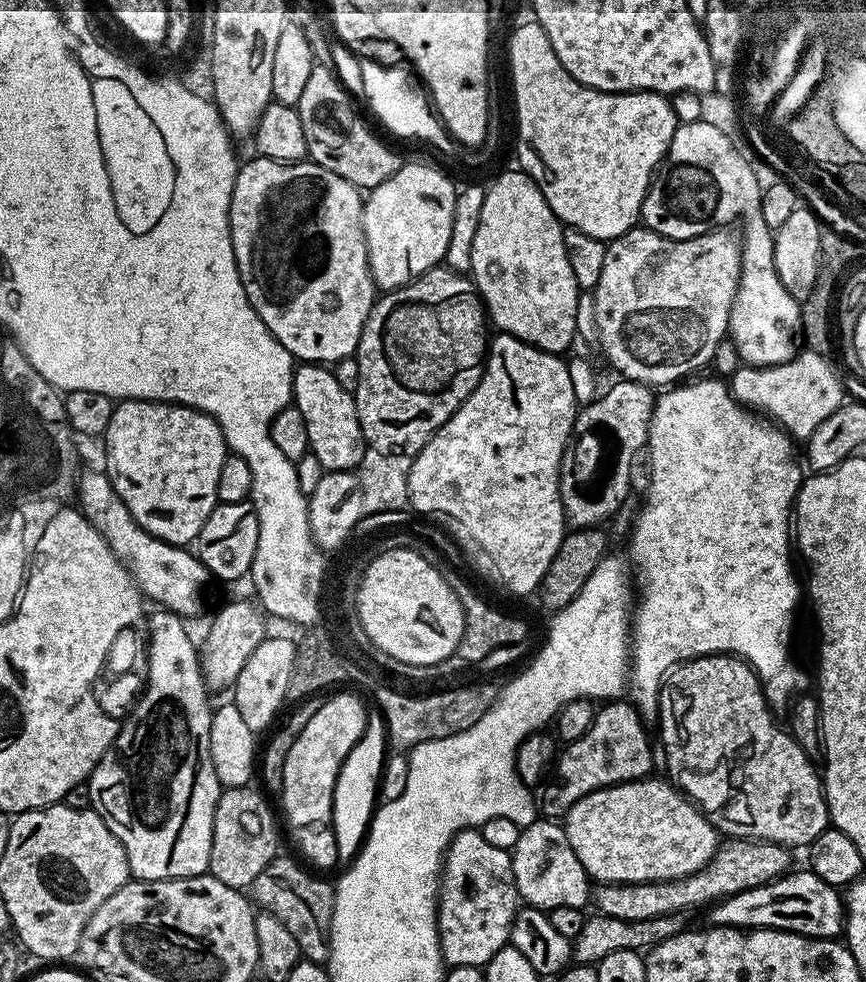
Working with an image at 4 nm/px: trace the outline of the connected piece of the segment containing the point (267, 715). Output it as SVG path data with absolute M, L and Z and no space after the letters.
M269 635L246 658L246 666L242 666L242 674L238 674L236 683L231 689L231 699L234 701L238 714L246 721L246 726L257 734L263 733L263 728L273 727L272 719L281 715L280 707L288 700L288 687L290 686L290 674L294 670L294 658L296 657L297 641L287 640L284 636Z

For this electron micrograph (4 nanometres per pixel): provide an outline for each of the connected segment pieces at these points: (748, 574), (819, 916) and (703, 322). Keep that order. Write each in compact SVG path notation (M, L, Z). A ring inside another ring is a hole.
M696 380L681 383L679 386L669 387L655 397L652 410L652 421L648 427L647 451L652 451L652 481L648 484L648 493L644 496L644 509L636 520L636 529L632 532L632 556L633 565L640 567L644 575L644 593L639 593L634 604L634 611L630 616L630 692L634 707L645 721L651 722L660 712L660 740L664 743L664 756L668 759L668 772L671 783L675 784L685 796L692 792L692 698L706 698L708 690L718 690L720 686L716 680L720 680L720 672L732 674L736 666L732 666L732 654L746 654L747 659L756 669L756 675L760 677L761 689L766 695L767 701L778 708L786 698L793 697L792 692L803 691L806 684L806 676L803 670L792 658L792 640L794 638L794 626L796 624L796 607L800 604L800 592L802 596L802 580L796 577L792 569L792 552L794 556L794 509L796 496L800 492L800 486L806 479L802 460L796 457L797 441L789 436L779 424L755 411L749 410L740 403L732 394L732 389L727 383L720 380ZM680 648L688 656L700 656L697 660L688 660L681 668L676 668L668 676L664 684L664 675L680 660Z
M792 870L771 884L726 896L712 904L707 912L707 923L717 928L779 928L782 932L796 932L799 936L813 938L839 937L846 919L841 893L811 870Z
M637 226L635 228L631 228L626 234L622 234L617 240L611 241L606 247L606 263L602 266L602 278L598 278L598 286L594 289L594 303L596 306L596 327L598 331L598 342L604 346L604 352L608 355L609 360L612 362L613 366L617 368L621 373L619 374L625 380L636 380L640 384L646 384L649 386L657 386L656 384L664 384L660 386L672 386L677 382L683 381L685 378L691 377L693 374L691 372L696 372L699 368L704 368L713 363L716 358L716 351L720 348L721 344L725 343L726 337L729 335L728 330L728 319L730 318L730 314L732 313L732 303L734 302L734 298L736 297L736 291L738 290L738 286L740 285L740 249L742 247L741 241L739 239L736 240L734 237L728 233L728 230L713 230L710 232L704 232L701 236L695 236L694 238L690 238L689 240L675 240L674 238L670 238L669 236L663 236L662 234L658 234L655 228L646 228L643 226Z

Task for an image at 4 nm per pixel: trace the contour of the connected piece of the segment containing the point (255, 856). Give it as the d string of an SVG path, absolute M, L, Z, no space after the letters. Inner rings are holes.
M252 786L224 788L214 810L214 830L208 863L210 875L218 878L218 882L226 882L226 886L231 888L248 890L254 878L258 878L258 874L262 874L262 870L266 870L266 866L270 866L277 855L276 820L267 802Z

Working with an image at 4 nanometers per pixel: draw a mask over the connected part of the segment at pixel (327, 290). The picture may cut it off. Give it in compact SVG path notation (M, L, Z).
M257 155L255 159L248 160L245 164L243 161L239 165L228 211L234 258L238 266L238 274L242 278L242 286L246 290L246 298L250 302L250 306L254 306L258 318L262 318L262 322L266 322L270 334L274 334L274 338L278 338L278 342L282 342L282 346L286 346L286 350L290 350L290 354L297 361L311 362L321 366L335 365L337 360L345 360L347 356L355 353L364 323L372 312L372 305L378 299L378 289L372 280L364 227L362 226L365 197L362 195L361 189L346 182L346 178L338 178L338 174L334 174L334 170L326 170L317 164L271 160L262 155Z

